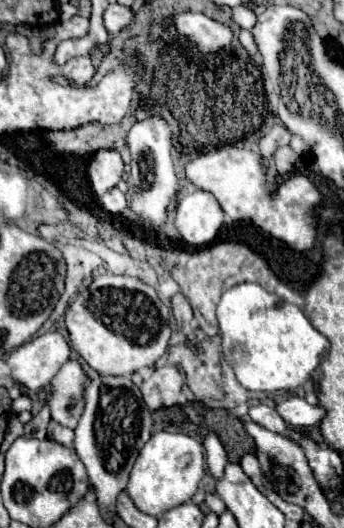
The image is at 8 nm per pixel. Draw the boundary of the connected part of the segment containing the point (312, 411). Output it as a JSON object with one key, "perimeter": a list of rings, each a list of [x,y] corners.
{"perimeter":[[[291,396],[283,402],[279,402],[275,410],[281,414],[281,418],[287,424],[291,424],[295,428],[313,426],[315,422],[319,422],[325,416],[325,410],[321,410],[321,406],[311,406],[299,396]]]}

